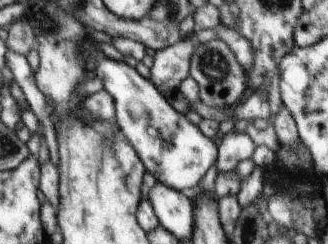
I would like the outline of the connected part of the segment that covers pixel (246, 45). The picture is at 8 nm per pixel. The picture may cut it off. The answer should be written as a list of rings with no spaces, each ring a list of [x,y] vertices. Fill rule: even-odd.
[[[220,23],[218,27],[196,31],[194,37],[197,43],[205,43],[210,40],[226,42],[245,71],[251,73],[252,69],[254,69],[255,55],[253,45],[238,30]]]

